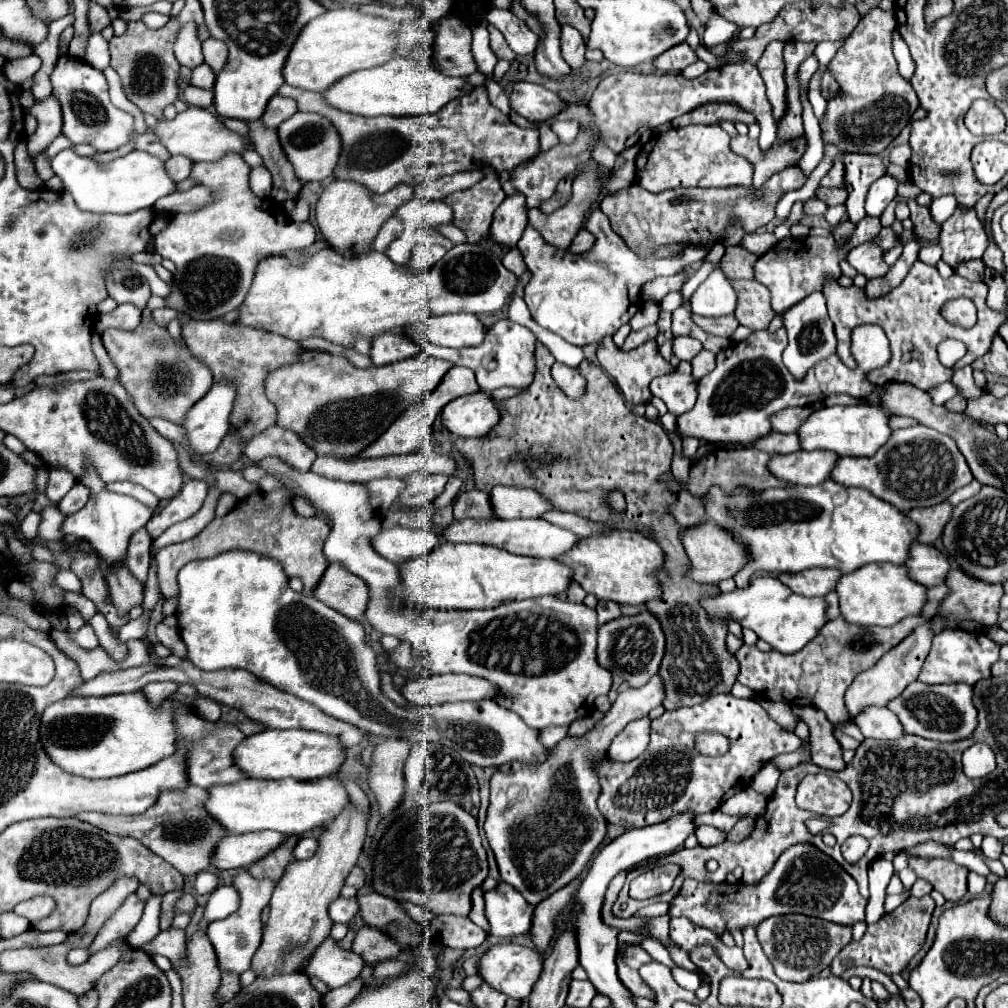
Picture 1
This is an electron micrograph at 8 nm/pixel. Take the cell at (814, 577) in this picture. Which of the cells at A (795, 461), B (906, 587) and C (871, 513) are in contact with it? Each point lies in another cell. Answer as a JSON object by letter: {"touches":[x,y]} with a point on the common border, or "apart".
{"A":"apart","B":{"touches":[837,582]},"C":{"touches":[812,568]}}

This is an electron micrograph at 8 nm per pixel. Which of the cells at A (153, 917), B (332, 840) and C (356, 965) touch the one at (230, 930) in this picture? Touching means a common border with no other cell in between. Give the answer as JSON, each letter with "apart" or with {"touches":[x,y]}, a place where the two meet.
{"A":"apart","B":{"touches":[257,948]},"C":"apart"}

